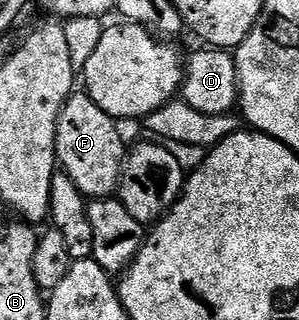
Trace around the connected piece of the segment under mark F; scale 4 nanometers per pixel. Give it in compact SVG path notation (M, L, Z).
M74 93L64 102L56 126L56 157L63 174L78 185L89 200L107 199L117 194L120 168L126 158L126 146L117 120L112 119L86 93Z

